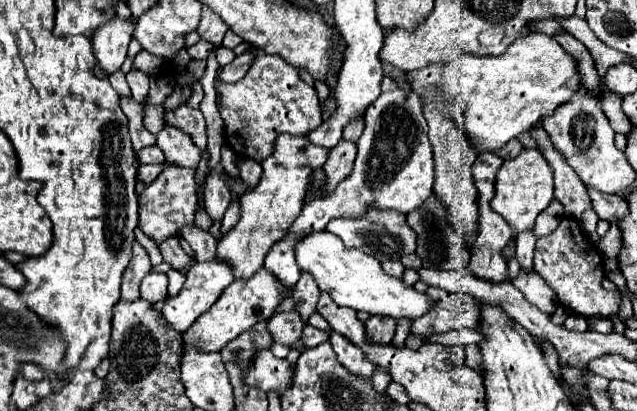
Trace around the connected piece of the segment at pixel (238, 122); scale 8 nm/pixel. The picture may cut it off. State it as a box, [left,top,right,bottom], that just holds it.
[217,47,323,163]

